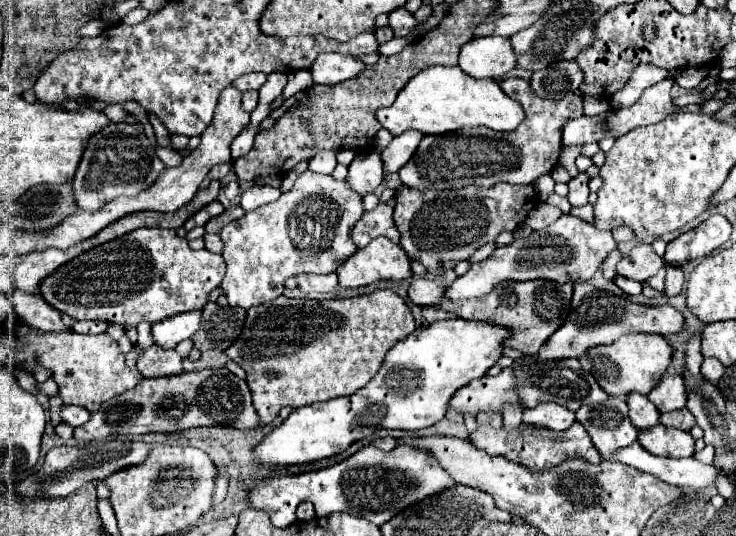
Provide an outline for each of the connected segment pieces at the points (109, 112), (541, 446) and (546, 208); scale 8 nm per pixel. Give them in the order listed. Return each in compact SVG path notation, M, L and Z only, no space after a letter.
M121 104L108 105L103 112L114 123L120 123L126 119L128 112L123 108Z
M574 422L566 432L548 432L544 428L518 426L514 432L508 434L504 428L494 430L492 426L480 426L474 434L470 434L470 442L490 456L504 456L530 470L548 470L548 468L560 466L568 458L582 458L592 464L602 462L596 448L592 448L592 440L588 440L588 434L584 432L584 428L580 428L578 422Z
M538 204L536 208L532 208L526 216L526 224L532 228L532 230L540 230L542 226L550 226L554 224L558 218L562 216L560 208L556 206L550 206L550 204Z

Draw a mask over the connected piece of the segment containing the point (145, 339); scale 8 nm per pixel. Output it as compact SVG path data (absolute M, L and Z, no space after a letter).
M140 324L140 326L136 326L136 330L138 330L138 346L144 350L144 348L150 348L152 346L152 334L150 334L150 324Z

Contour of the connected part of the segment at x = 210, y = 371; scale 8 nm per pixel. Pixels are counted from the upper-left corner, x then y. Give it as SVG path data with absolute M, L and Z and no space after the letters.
M206 368L182 372L176 376L142 378L132 390L104 402L90 420L74 428L78 440L108 440L112 436L136 436L146 432L182 432L196 426L232 426L250 430L258 426L246 380L234 376L226 368Z

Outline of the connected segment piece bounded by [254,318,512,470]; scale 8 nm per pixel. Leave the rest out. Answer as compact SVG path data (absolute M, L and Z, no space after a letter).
M462 318L440 320L426 330L416 330L388 350L380 372L364 388L350 396L294 410L256 446L254 454L260 462L276 470L336 456L380 428L408 432L428 428L444 418L448 400L458 388L482 378L500 360L508 336L512 336L512 332L504 326L466 322Z

